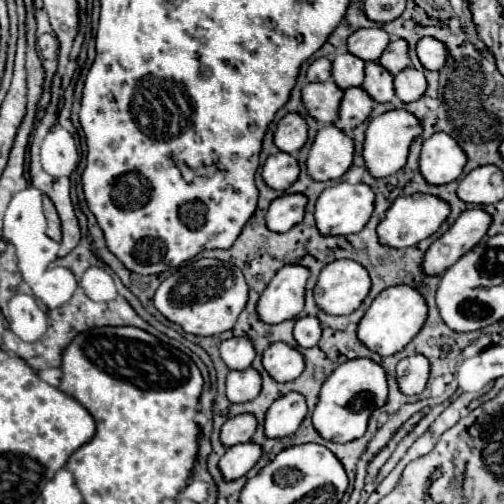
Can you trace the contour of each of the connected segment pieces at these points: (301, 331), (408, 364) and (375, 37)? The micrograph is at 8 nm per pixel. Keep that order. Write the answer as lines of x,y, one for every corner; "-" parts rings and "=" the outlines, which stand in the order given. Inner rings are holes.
299,317
297,323
295,323
295,339
301,347
315,347
321,339
321,333
323,333
323,327
319,323
317,317
=
415,355
415,357
405,357
397,363
397,381
399,389
405,395
415,395
421,393
429,381
431,375
431,365
425,355
=
381,27
359,29
347,39
347,51
363,61
377,61
389,45
389,33

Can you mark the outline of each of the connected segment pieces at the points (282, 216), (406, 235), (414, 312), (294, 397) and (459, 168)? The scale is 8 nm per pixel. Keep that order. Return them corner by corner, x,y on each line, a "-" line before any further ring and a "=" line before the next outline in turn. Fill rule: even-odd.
291,193
277,197
267,211
267,225
275,233
285,233
291,227
299,225
305,217
307,197
303,193
=
423,193
403,195
397,197
397,201
393,201
393,205
387,209
385,217
381,219
381,225
377,227
377,233
381,237
381,243
387,243
389,247
397,247
397,249
411,247
433,235
441,227
441,223
449,217
449,213
451,213
451,205
437,195
423,195
=
393,285
375,297
375,301
371,303
365,317
359,323
357,335
369,349
377,351
379,355
393,355
405,349
405,345
421,331
425,321
427,321
425,297
411,285
=
291,391
279,397
269,407
269,413
265,419
265,435
267,437
287,437
297,431
305,415
307,415
305,397
297,391
=
433,133
421,149
421,173
429,183
443,185
455,181
467,165
461,145
447,133

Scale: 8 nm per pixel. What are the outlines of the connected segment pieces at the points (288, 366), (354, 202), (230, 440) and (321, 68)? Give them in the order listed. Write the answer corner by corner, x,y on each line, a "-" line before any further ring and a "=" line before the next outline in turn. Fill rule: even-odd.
279,341
269,345
269,349
263,353
263,367
275,381
285,383
297,379
303,373
305,359
297,349
=
343,181
321,193
321,197
317,199
317,205
315,205
315,221
317,221
317,227
321,229
321,233
325,233
325,235
359,233
371,219
373,209
375,209
375,193
369,185
365,185
365,183
351,185
351,183
=
243,413
243,415
235,415
231,419
225,421
225,425
221,427
221,443
225,447
233,447
237,443
245,443
251,441
253,433
257,431
257,419
251,413
=
319,57
311,63
307,71
309,81
329,81
331,79
331,61
327,57

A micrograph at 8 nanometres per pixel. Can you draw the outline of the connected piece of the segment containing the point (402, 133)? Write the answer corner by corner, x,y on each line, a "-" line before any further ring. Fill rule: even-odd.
391,109
375,119
371,119
367,131
365,131
365,147
363,147
363,157
369,173
373,177
389,177
397,173
399,169
405,167
409,147
411,143
423,133
421,121
409,113
407,109

